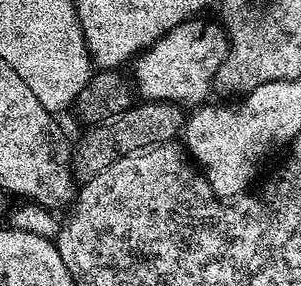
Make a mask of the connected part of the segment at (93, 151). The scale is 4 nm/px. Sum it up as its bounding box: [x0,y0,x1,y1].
[71,101,184,180]

